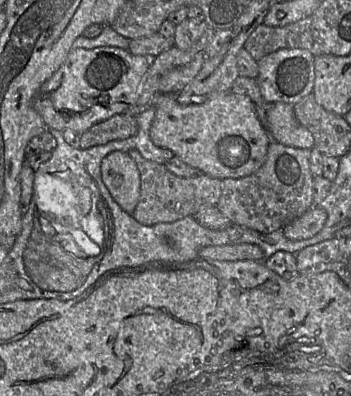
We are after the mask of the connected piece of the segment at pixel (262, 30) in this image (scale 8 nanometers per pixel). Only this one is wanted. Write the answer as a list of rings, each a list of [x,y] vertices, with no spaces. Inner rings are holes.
[[[309,17],[282,27],[261,23],[248,36],[243,48],[257,62],[280,49],[302,49],[314,57],[318,55],[318,49],[315,48],[309,28]]]

